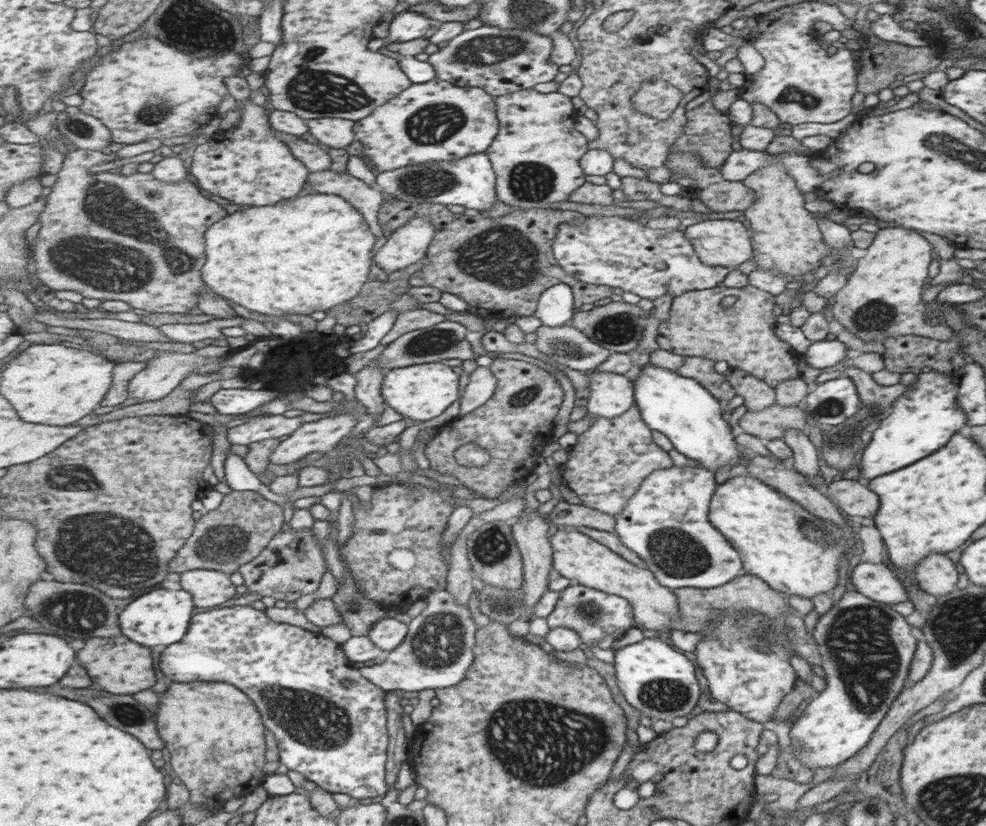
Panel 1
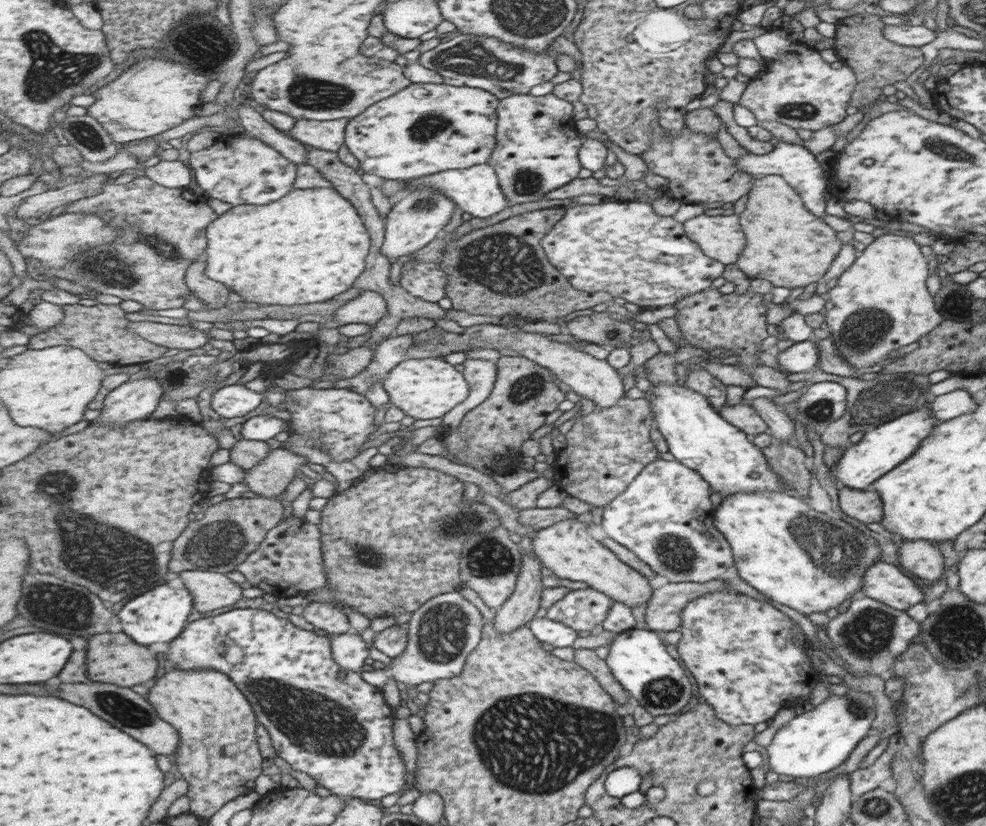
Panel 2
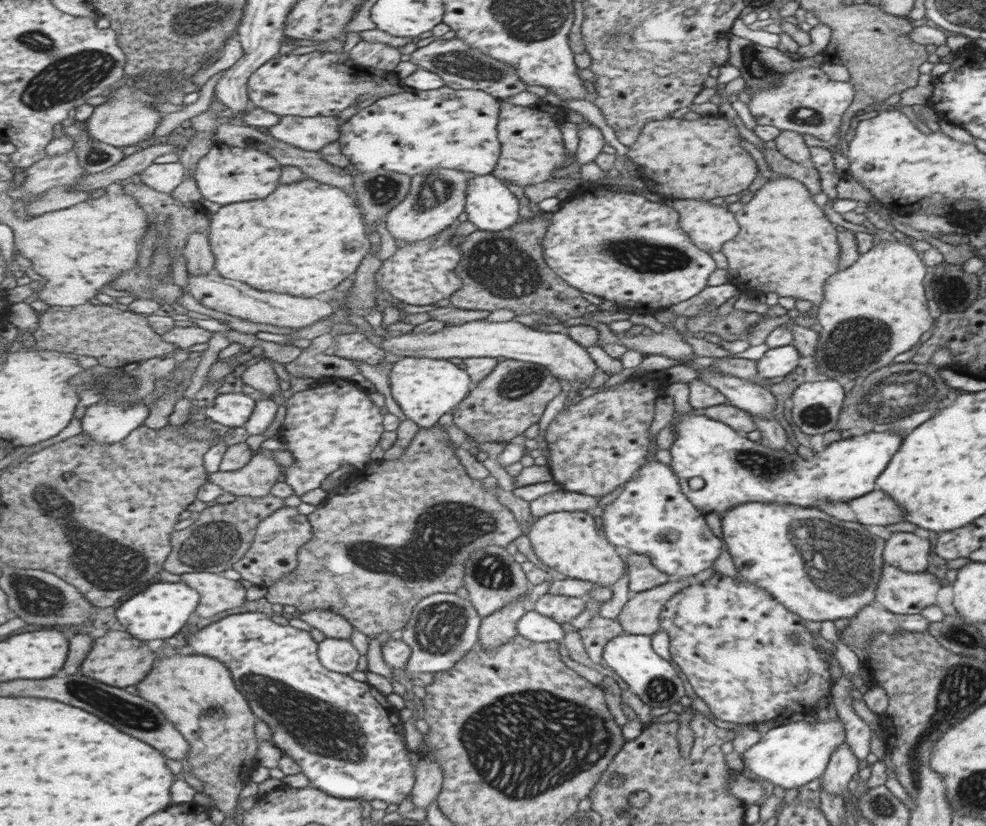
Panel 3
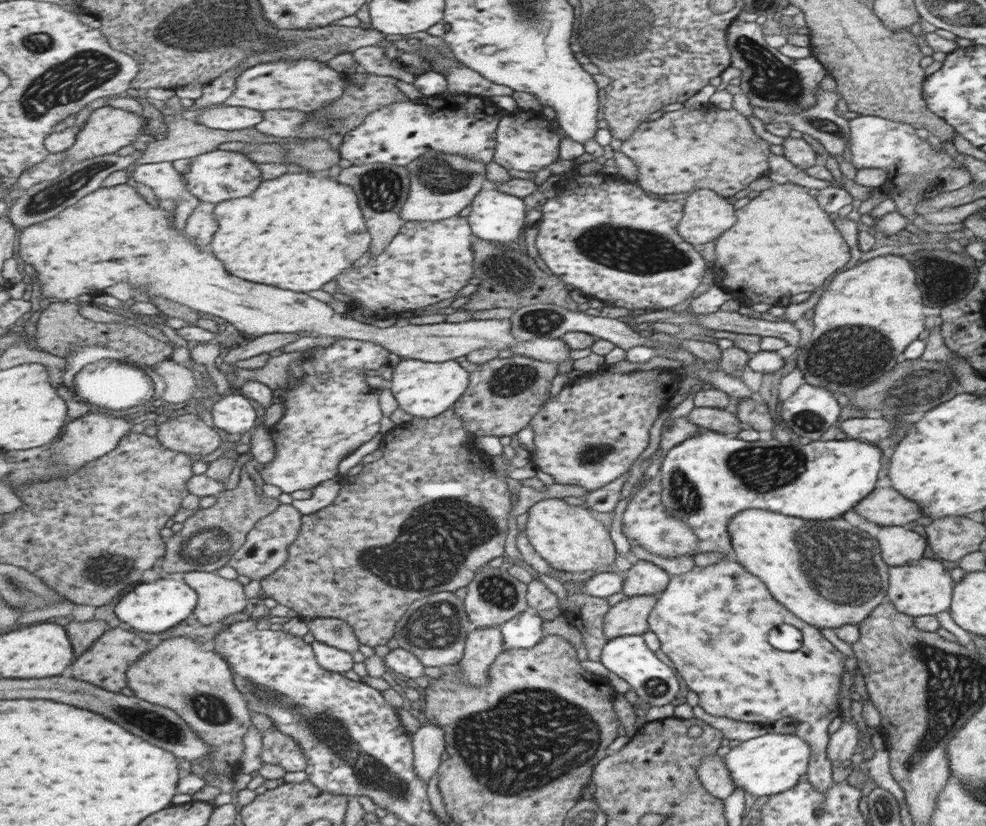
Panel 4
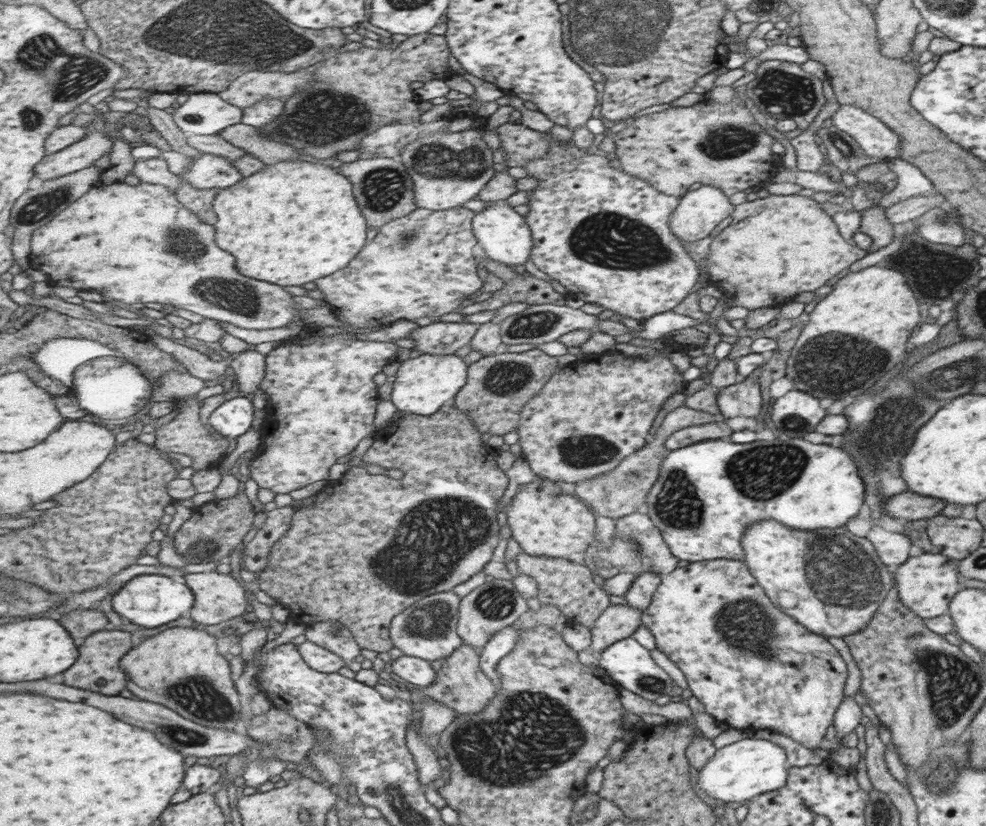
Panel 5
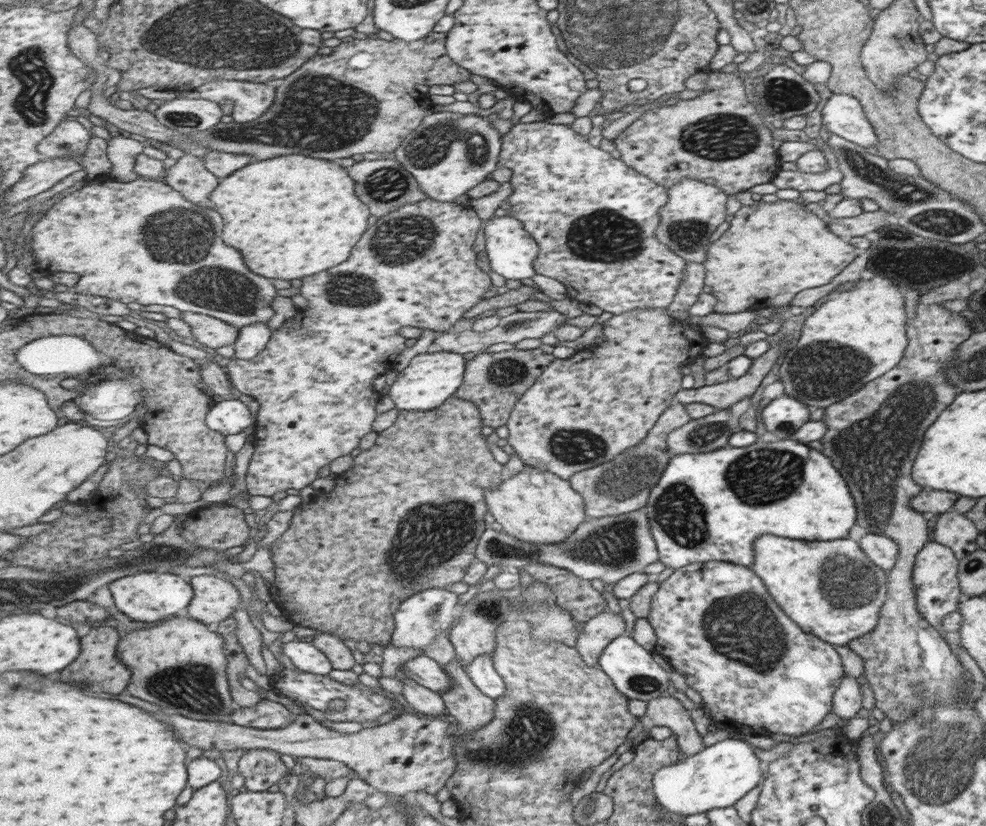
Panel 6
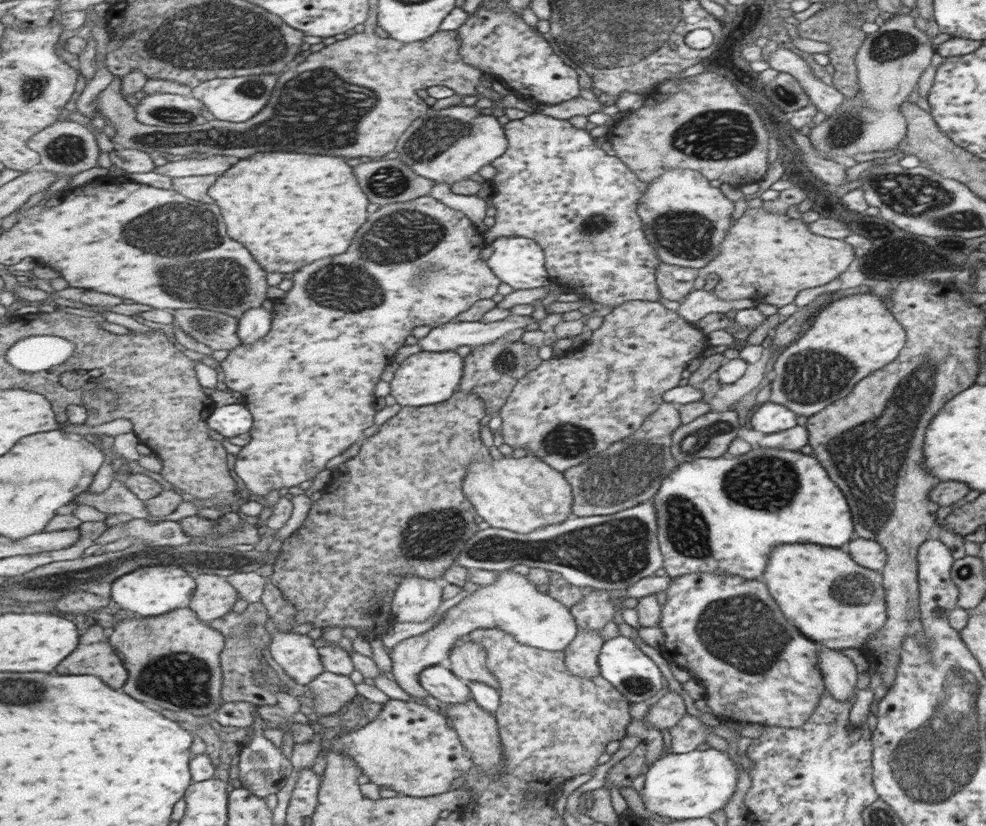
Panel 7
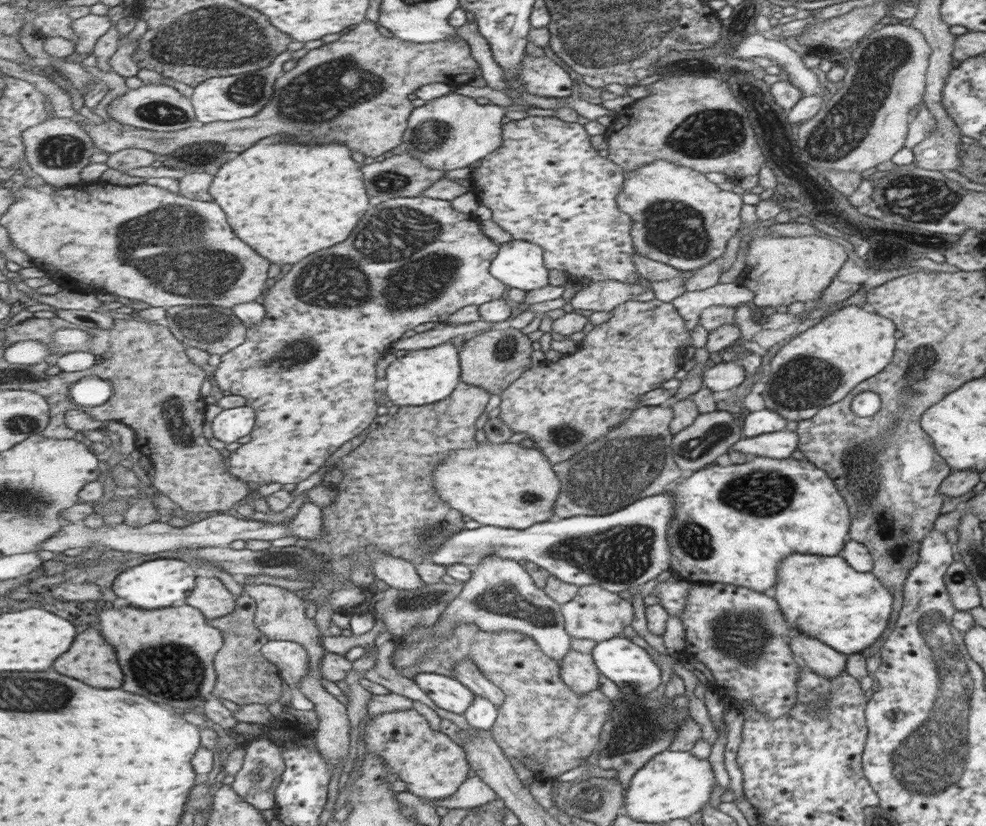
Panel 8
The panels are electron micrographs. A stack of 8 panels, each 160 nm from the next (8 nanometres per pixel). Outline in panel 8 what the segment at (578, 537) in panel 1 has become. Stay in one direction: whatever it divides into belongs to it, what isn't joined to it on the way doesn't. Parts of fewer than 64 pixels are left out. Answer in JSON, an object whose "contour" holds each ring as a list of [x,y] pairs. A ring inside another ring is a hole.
{"contour":[[[476,444],[473,450],[453,451],[433,475],[445,502],[482,526],[524,530],[553,518],[559,480],[541,452],[518,444]]]}

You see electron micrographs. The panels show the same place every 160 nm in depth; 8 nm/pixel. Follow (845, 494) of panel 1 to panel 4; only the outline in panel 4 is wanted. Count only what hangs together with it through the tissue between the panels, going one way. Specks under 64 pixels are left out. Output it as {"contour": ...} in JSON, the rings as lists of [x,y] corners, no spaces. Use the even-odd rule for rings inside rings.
{"contour":[[[878,486],[868,494],[857,506],[856,513],[866,521],[883,526],[904,527],[913,524],[920,516],[921,511],[915,502],[903,498],[890,486]]]}

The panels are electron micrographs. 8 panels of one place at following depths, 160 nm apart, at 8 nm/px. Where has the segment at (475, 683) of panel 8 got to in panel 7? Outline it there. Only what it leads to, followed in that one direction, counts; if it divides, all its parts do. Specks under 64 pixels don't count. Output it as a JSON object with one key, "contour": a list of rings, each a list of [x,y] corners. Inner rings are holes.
{"contour":[[[471,636],[459,639],[450,654],[450,667],[453,674],[465,682],[482,682],[498,690],[497,681],[487,668],[486,650]]]}

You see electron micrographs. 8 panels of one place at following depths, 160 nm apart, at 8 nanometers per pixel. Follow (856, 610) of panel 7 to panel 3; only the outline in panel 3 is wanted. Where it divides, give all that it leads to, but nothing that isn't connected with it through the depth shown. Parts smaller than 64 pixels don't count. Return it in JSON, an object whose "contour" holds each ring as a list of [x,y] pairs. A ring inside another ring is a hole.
{"contour":[[[760,502],[734,506],[727,509],[720,519],[721,536],[737,574],[747,582],[760,586],[793,614],[815,622],[850,619],[859,610],[877,602],[877,582],[880,581],[881,567],[886,565],[886,540],[869,534],[869,530],[865,530],[859,522],[842,522],[841,518],[834,518],[833,514],[826,514],[815,507]]]}

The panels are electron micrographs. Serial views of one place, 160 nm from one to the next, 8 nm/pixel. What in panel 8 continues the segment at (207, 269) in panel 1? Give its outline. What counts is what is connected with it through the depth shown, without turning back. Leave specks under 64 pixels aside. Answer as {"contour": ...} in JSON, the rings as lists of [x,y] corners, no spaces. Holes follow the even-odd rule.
{"contour":[[[283,138],[261,140],[242,152],[237,160],[221,165],[210,186],[210,193],[229,214],[233,230],[237,230],[237,234],[241,234],[241,238],[245,238],[245,242],[249,242],[249,246],[261,256],[285,270],[319,250],[345,242],[367,214],[371,202],[365,190],[361,166],[353,160],[353,152],[345,144],[299,146],[285,144]]]}

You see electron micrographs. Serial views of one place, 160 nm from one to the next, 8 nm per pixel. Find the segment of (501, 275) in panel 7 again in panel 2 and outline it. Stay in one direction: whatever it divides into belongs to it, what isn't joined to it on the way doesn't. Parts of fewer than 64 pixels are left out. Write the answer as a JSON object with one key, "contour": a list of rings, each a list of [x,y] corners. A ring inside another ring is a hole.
{"contour":[[[488,163],[476,164],[471,168],[441,171],[407,181],[410,190],[425,187],[436,188],[439,193],[449,197],[463,211],[468,212],[475,218],[487,218],[495,212],[501,212],[503,208],[507,208],[507,199],[503,198],[504,192],[500,189],[499,179]]]}

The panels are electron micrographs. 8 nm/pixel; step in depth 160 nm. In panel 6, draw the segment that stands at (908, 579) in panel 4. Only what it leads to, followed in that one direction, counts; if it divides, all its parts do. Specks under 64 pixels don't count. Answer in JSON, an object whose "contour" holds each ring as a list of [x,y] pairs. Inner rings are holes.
{"contour":[[[930,541],[915,556],[915,564],[912,568],[912,583],[915,586],[916,609],[920,615],[942,636],[947,636],[946,630],[940,626],[941,620],[958,607],[957,596],[959,596],[959,586],[957,586],[958,568],[957,557],[948,546]]]}

